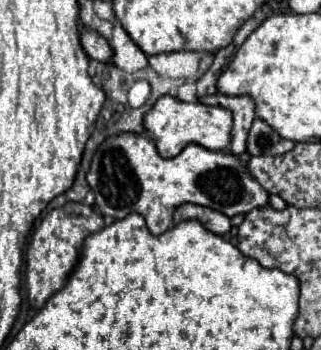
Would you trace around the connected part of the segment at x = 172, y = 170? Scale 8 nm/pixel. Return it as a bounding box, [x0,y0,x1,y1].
[87,133,269,235]

